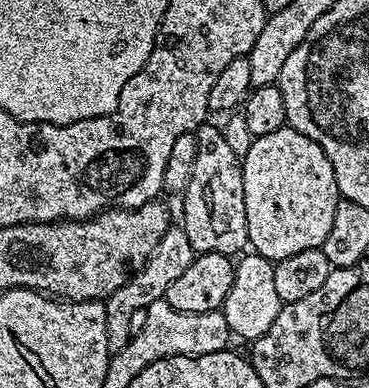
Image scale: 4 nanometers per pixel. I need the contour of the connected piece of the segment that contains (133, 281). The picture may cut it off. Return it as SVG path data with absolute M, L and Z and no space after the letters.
M171 227L160 241L149 263L130 278L128 284L120 287L111 297L105 298L106 314L108 315L108 343L111 350L117 351L127 345L136 325L136 315L141 314L152 304L165 298L172 282L192 267L196 254L192 243L188 243L188 235L181 227Z

